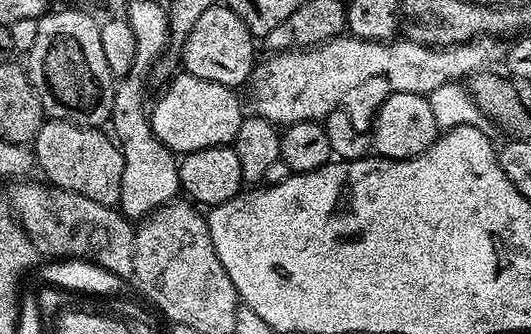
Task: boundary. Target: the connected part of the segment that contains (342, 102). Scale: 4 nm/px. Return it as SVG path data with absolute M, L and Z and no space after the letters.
M344 33L316 47L304 47L268 54L268 59L260 58L256 62L249 80L251 87L251 103L254 114L269 120L276 125L300 123L310 119L322 121L329 113L344 111L353 122L367 125L379 112L379 106L393 93L418 93L427 95L437 85L466 80L468 77L484 70L491 51L486 42L472 41L458 43L452 47L426 47L415 43L412 39L396 38L394 41L378 39L357 39L350 33Z

